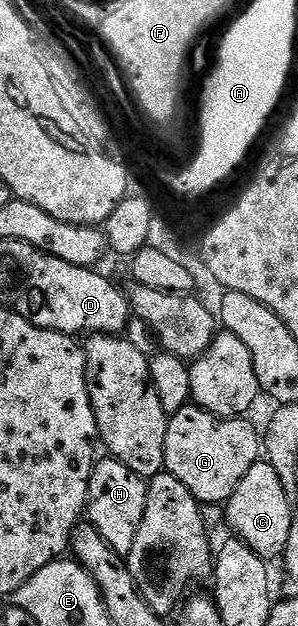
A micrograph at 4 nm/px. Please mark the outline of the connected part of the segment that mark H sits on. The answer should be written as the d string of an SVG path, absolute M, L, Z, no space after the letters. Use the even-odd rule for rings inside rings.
M104 456L97 461L90 476L88 489L88 508L86 518L96 529L98 536L114 548L122 556L127 556L130 548L134 548L134 540L138 537L138 528L142 528L142 516L146 516L146 496L148 483L138 472L130 472L126 464L111 456Z

